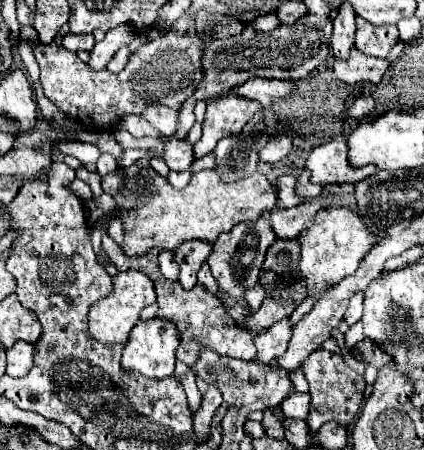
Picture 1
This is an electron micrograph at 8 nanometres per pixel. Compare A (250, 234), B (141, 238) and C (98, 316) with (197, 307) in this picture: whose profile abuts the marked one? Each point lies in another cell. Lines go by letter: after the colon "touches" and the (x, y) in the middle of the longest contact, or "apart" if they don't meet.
A: touches (225, 311)
B: touches (137, 255)
C: touches (147, 276)

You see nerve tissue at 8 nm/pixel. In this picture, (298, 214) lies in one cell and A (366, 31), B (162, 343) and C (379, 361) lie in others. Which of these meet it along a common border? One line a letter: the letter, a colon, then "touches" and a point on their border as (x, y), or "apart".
A: apart
B: apart
C: apart

